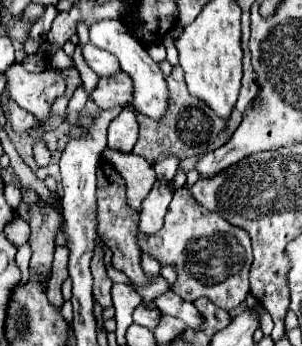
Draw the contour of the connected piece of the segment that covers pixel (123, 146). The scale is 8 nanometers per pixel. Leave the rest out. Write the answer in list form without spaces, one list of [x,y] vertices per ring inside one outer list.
[[[126,109],[108,127],[108,149],[120,153],[132,153],[136,139],[138,139],[136,115],[130,109]]]

